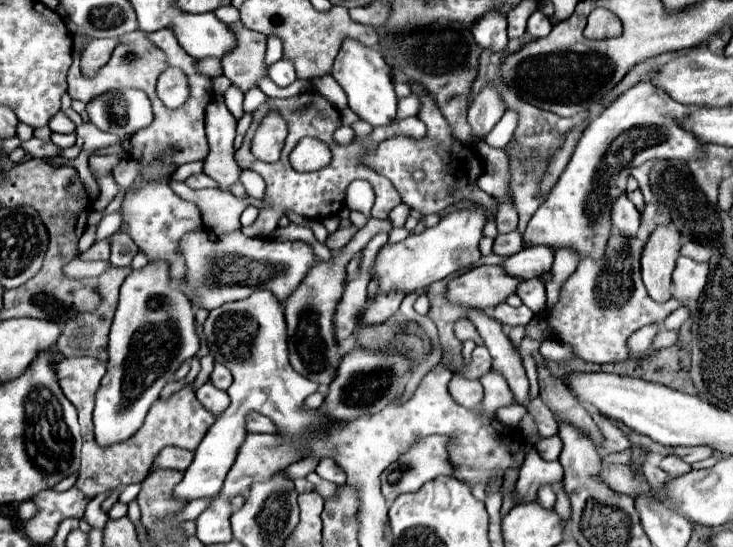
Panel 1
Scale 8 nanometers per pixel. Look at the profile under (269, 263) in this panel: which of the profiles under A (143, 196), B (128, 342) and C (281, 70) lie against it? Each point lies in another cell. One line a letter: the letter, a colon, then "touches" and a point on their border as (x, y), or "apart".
A: touches (182, 254)
B: touches (185, 293)
C: apart

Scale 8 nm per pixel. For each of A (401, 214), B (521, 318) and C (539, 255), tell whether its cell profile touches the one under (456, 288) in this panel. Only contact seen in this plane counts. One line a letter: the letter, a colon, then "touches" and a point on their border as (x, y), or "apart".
A: apart
B: touches (497, 303)
C: touches (509, 275)

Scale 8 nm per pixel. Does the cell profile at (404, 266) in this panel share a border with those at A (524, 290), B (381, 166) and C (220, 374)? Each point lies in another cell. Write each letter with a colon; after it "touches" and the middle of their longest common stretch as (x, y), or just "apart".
A: apart
B: touches (481, 206)
C: apart

